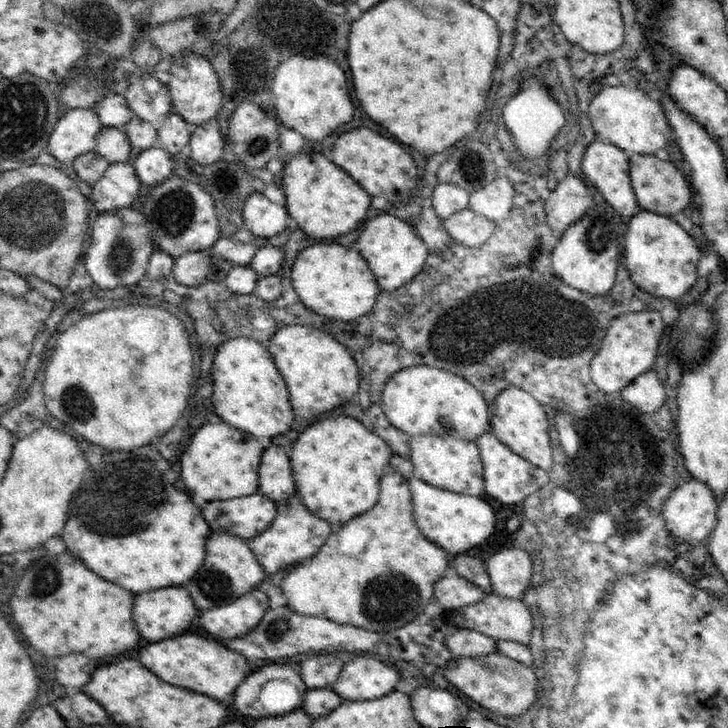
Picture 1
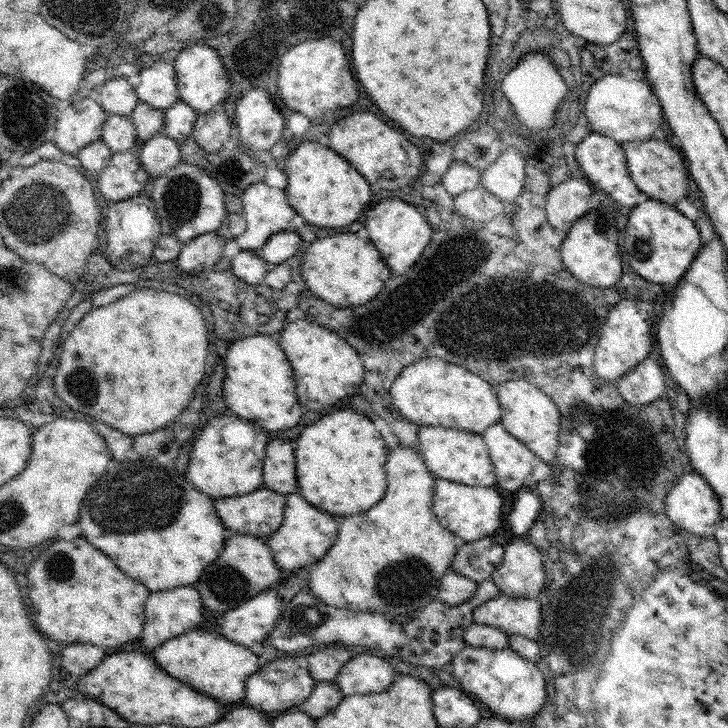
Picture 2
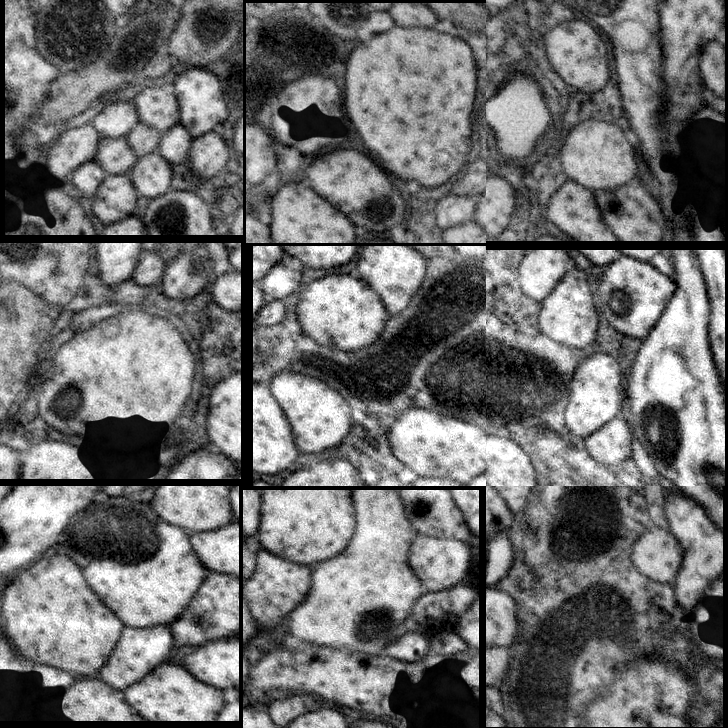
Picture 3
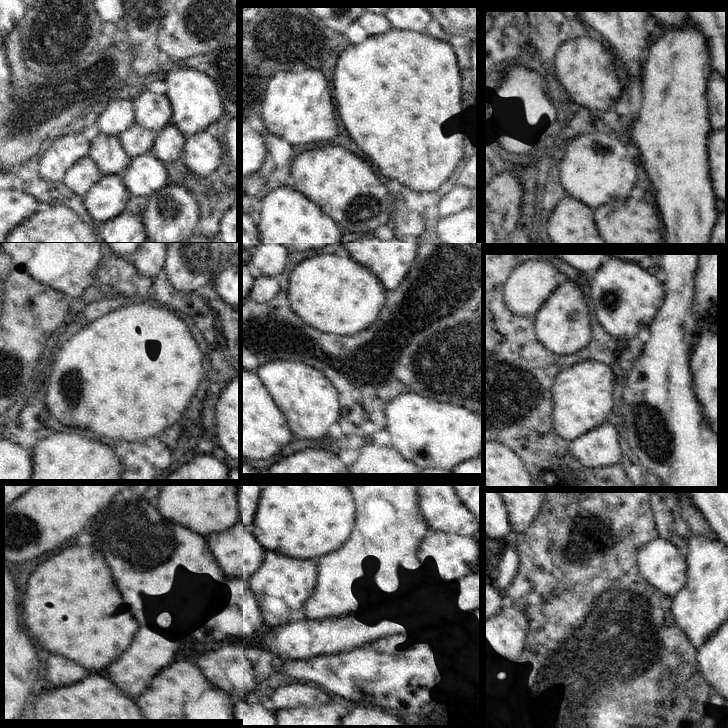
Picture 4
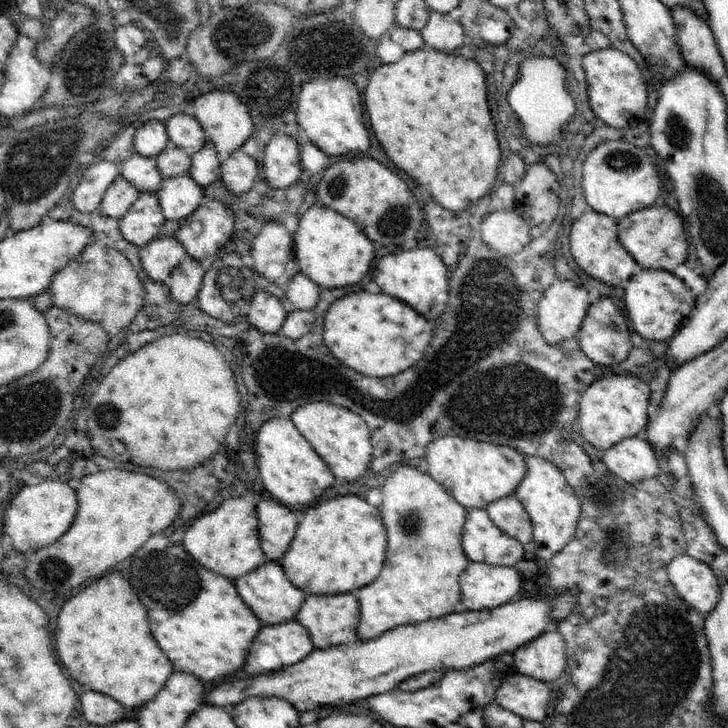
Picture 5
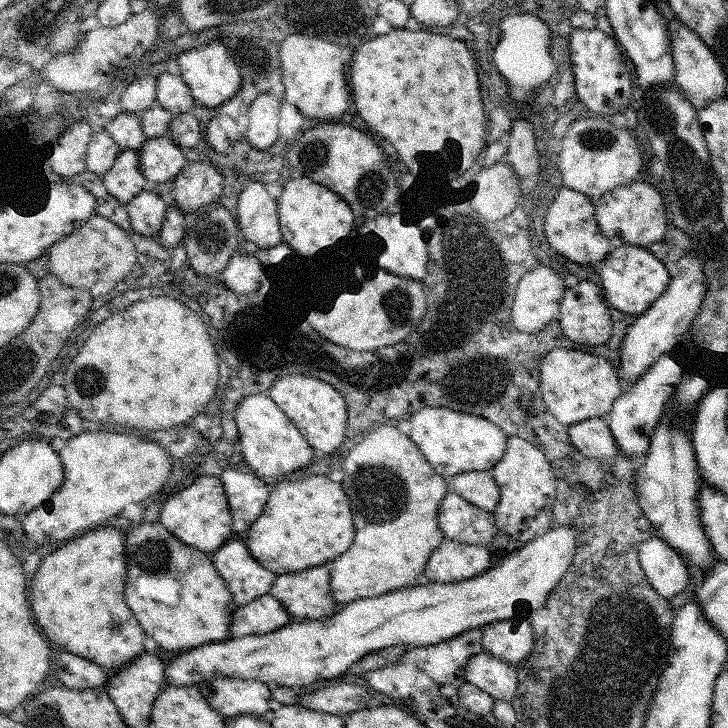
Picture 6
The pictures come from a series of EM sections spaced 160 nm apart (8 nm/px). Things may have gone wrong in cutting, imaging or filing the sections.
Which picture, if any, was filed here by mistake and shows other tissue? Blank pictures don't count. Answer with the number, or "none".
none

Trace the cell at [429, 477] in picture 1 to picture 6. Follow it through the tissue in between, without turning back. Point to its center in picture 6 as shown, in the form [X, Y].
[460, 521]

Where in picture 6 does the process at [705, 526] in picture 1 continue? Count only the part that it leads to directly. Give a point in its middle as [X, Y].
[667, 572]

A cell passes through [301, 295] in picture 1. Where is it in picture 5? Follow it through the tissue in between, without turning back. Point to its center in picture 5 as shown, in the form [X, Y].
[375, 335]

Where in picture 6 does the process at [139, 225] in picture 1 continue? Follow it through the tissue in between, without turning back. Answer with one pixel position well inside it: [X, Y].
[147, 211]

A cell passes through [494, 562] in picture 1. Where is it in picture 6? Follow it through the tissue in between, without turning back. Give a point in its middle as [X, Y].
[511, 640]

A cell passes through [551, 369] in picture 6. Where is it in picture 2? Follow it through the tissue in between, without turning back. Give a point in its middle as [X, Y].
[628, 337]

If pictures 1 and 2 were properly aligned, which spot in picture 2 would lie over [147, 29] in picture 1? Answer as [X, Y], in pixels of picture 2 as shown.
[147, 24]

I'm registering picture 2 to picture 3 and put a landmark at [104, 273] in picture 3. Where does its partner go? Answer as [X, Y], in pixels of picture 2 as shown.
[126, 242]

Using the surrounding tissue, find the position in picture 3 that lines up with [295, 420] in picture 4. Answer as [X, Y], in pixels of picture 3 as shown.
[310, 435]

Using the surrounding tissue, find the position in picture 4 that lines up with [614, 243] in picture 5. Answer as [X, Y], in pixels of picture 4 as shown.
[587, 233]

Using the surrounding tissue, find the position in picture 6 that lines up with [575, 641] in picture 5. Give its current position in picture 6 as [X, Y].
[543, 618]

